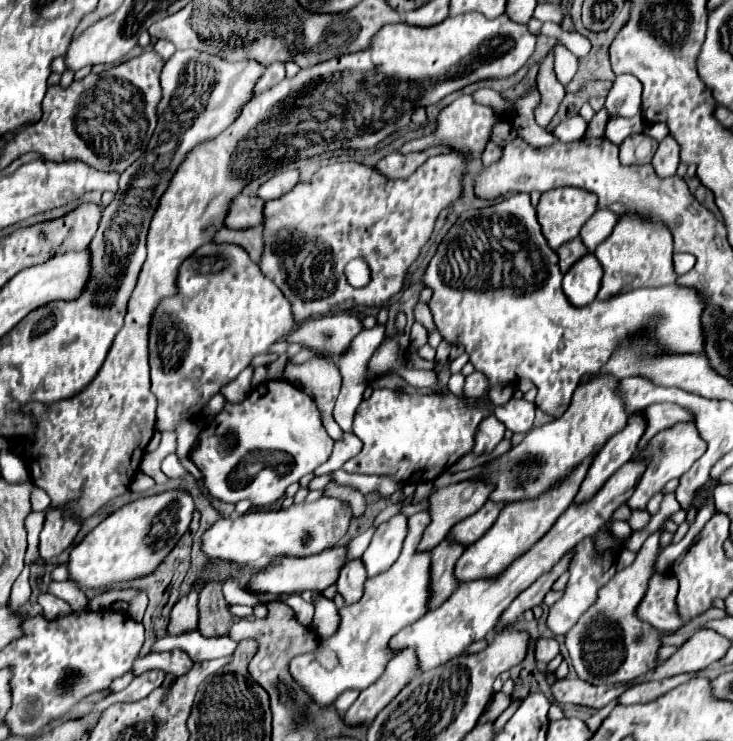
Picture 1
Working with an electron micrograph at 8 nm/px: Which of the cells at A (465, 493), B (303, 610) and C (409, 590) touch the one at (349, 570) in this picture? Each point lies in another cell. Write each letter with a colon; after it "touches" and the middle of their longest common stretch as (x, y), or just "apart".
A: apart
B: apart
C: touches (361, 596)

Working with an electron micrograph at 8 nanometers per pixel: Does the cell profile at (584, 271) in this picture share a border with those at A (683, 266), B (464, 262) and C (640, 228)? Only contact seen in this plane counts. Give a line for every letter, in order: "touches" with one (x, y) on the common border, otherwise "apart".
A: apart
B: touches (567, 296)
C: touches (602, 273)

